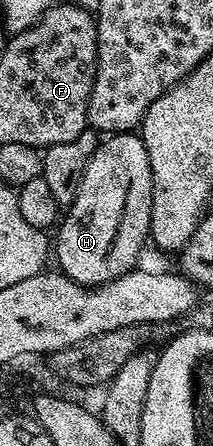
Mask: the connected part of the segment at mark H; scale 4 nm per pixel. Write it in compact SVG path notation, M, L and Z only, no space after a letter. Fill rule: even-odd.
M133 131L106 136L98 144L95 155L91 155L91 163L87 163L87 171L83 171L79 191L72 203L64 210L56 226L56 268L75 283L86 287L105 285L109 281L119 279L119 275L130 273L133 269L138 268L137 256L140 255L145 241L147 245L150 240L149 224L151 223L152 206L151 159L147 159L147 147L143 147L143 139Z

